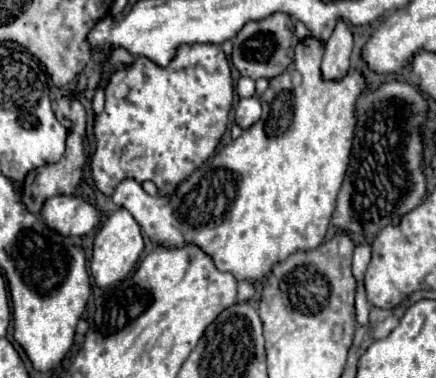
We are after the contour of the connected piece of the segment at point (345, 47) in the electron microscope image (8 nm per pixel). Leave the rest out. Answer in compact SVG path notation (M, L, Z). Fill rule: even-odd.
M340 20L326 42L326 54L322 60L322 78L324 80L342 80L350 70L350 52L352 52L352 34L348 26Z

